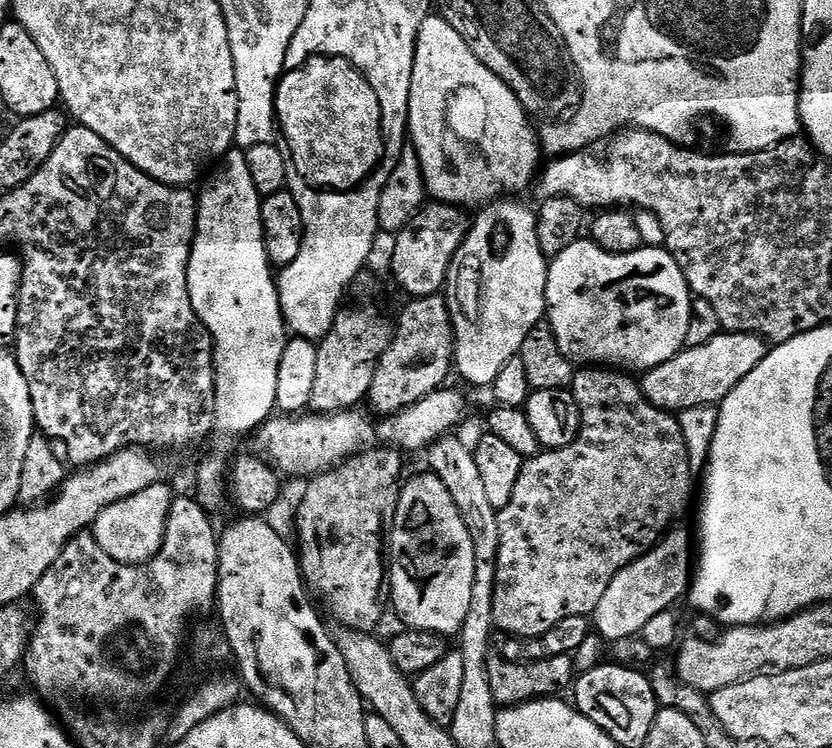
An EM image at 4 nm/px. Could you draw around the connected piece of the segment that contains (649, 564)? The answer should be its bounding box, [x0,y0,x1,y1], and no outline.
[594,531,694,640]

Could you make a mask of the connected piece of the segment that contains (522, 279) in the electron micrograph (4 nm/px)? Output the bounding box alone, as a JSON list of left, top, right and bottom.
[447,200,549,386]

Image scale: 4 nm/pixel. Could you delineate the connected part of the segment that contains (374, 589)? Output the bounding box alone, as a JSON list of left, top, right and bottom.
[296,446,402,633]

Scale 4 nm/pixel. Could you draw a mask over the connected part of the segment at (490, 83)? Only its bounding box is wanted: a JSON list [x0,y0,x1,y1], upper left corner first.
[407,14,542,206]

